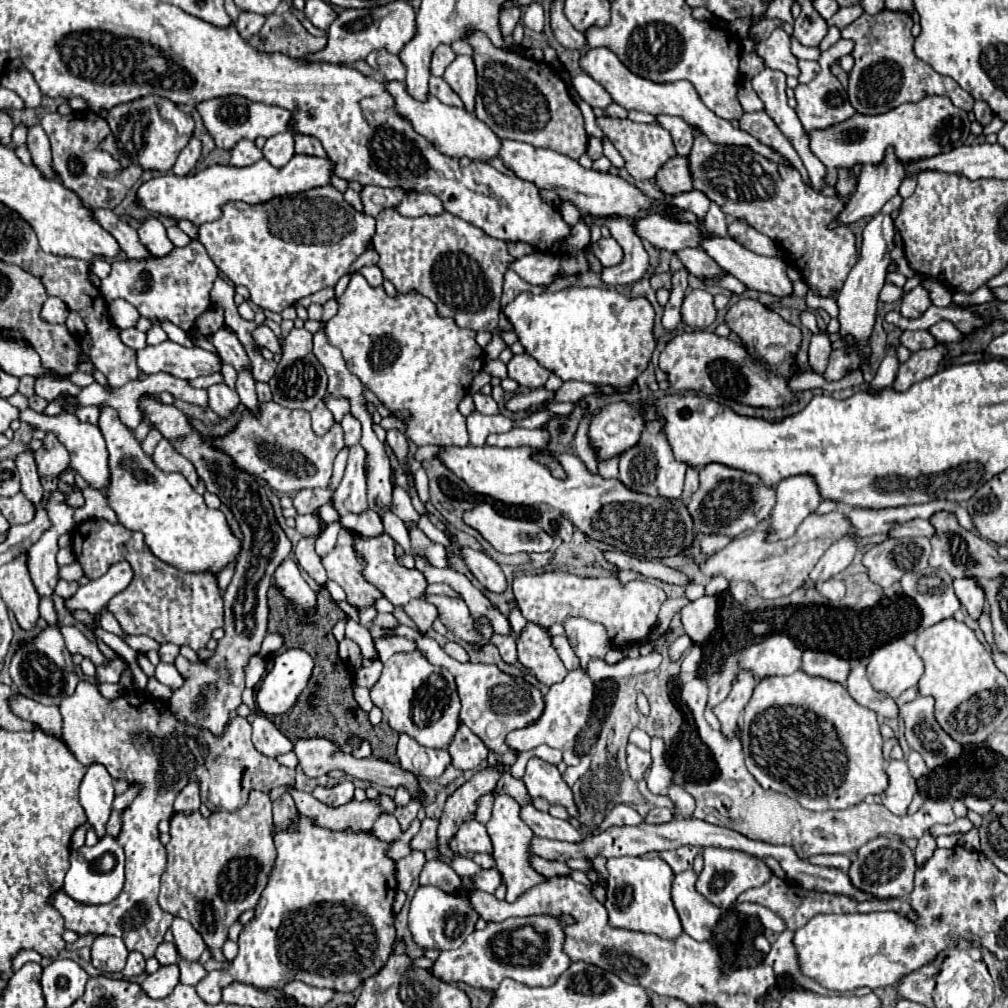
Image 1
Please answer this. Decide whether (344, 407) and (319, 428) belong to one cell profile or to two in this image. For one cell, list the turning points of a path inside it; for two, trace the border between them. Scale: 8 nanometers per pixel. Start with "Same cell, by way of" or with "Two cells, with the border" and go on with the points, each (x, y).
Two cells, with the border (324, 399), (327, 402), (330, 412), (333, 414), (335, 423)

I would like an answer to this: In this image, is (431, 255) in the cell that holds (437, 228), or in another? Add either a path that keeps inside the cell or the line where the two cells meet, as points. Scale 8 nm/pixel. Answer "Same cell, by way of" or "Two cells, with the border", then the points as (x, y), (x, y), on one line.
Same cell, by way of (426, 255)

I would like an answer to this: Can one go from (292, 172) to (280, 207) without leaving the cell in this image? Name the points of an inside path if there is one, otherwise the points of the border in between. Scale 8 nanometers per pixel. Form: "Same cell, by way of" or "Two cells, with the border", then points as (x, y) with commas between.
Two cells, with the border (253, 205), (264, 204), (264, 202), (269, 202), (272, 198), (299, 194), (300, 192), (316, 188)

